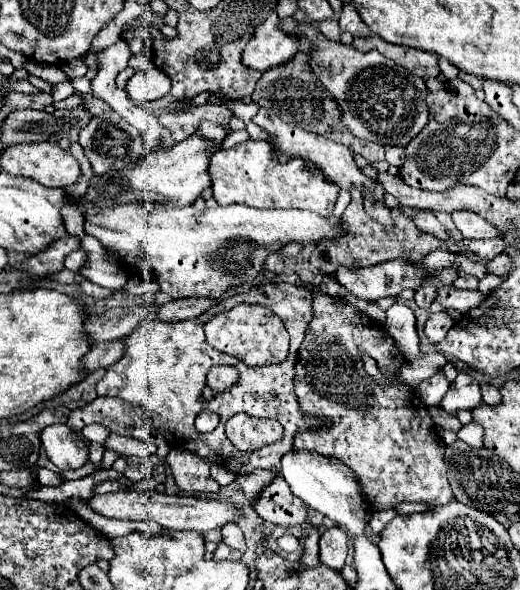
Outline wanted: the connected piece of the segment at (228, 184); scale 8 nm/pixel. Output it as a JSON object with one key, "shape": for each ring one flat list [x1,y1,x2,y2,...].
{"shape":[[245,141,227,151,217,151,209,161,213,199,227,205,247,205,255,209,307,209,319,215,329,215,335,207,339,187,327,183,321,175,305,169,301,159,279,163,273,159,273,147,267,141]]}

